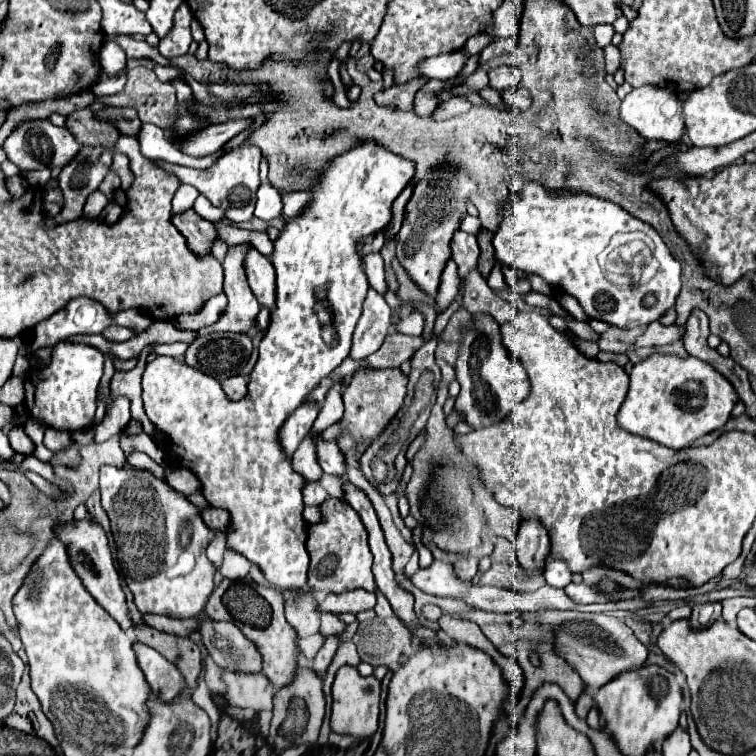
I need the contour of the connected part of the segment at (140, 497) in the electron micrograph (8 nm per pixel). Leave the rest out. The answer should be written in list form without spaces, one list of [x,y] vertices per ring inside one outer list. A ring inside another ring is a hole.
[[[101,468],[101,504],[111,520],[111,532],[117,546],[117,562],[125,576],[129,590],[135,596],[139,612],[163,614],[169,618],[195,618],[205,610],[207,598],[215,590],[215,566],[205,556],[209,546],[211,530],[203,524],[199,508],[173,490],[165,480],[151,476],[149,472],[139,472],[135,468]],[[183,550],[191,552],[193,558],[183,558]]]

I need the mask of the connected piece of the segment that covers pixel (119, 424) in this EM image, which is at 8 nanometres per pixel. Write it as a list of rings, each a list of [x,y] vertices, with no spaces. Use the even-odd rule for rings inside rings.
[[[123,396],[109,400],[103,422],[99,426],[95,426],[95,442],[105,442],[107,438],[119,434],[121,430],[127,428],[129,422],[131,422],[129,400]]]

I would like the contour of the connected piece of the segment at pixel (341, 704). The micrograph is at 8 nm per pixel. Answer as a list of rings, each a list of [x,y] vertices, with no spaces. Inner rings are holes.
[[[343,666],[339,668],[333,682],[333,714],[331,714],[331,730],[337,734],[349,734],[357,740],[365,740],[373,736],[379,728],[379,696],[381,682],[373,676],[363,678],[357,668]]]

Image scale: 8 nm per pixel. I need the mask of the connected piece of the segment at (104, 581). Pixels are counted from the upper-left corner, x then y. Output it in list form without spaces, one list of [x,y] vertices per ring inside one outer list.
[[[85,518],[79,524],[71,522],[69,526],[57,526],[57,534],[59,534],[61,542],[69,544],[69,556],[71,556],[73,570],[83,580],[85,588],[89,590],[89,594],[119,622],[119,626],[125,632],[131,630],[135,626],[135,622],[133,622],[133,618],[129,614],[129,608],[127,608],[127,602],[125,602],[125,592],[121,588],[119,574],[115,570],[113,556],[111,556],[111,550],[109,550],[109,544],[107,544],[107,536],[105,536],[103,528],[99,524],[93,524],[91,520]]]

